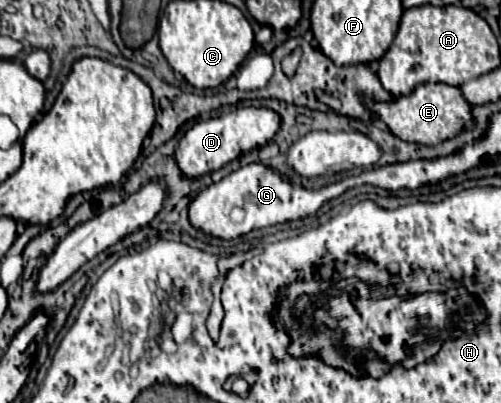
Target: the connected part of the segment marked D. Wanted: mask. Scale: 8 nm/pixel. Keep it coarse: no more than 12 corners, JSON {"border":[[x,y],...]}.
{"border":[[237,107],[180,139],[176,165],[202,177],[274,139],[280,115]]}

